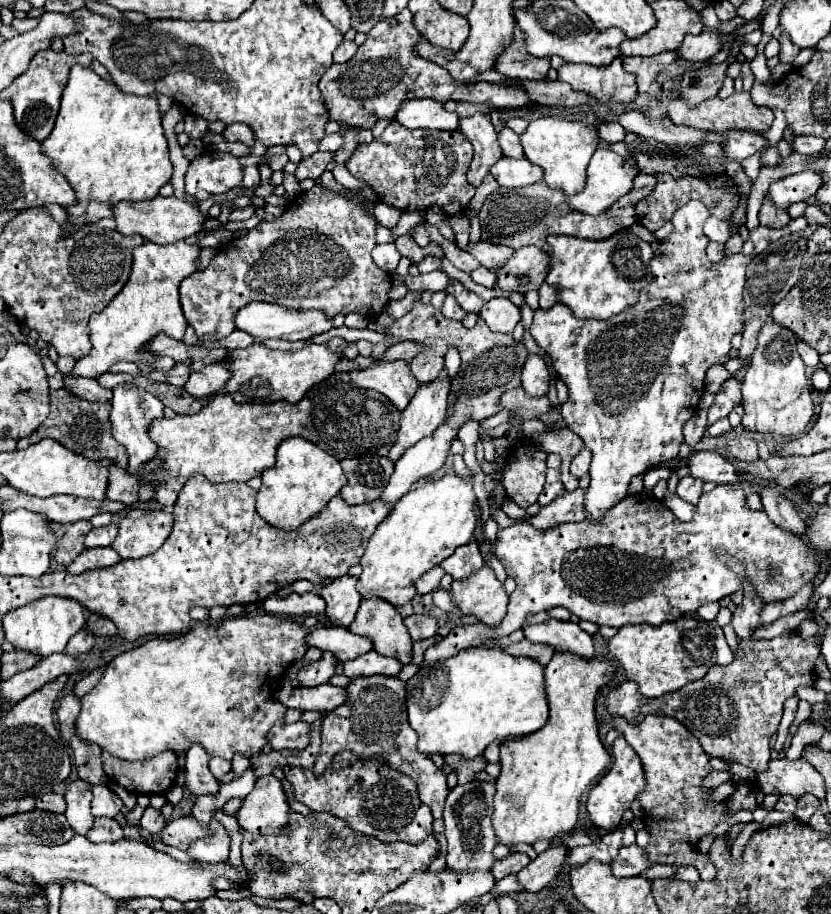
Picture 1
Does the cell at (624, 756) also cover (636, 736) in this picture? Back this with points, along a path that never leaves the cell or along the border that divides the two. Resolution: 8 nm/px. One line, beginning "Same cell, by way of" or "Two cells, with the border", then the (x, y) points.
Two cells, with the border (622, 736), (638, 754), (641, 766), (644, 768), (646, 786), (637, 796), (637, 799)

